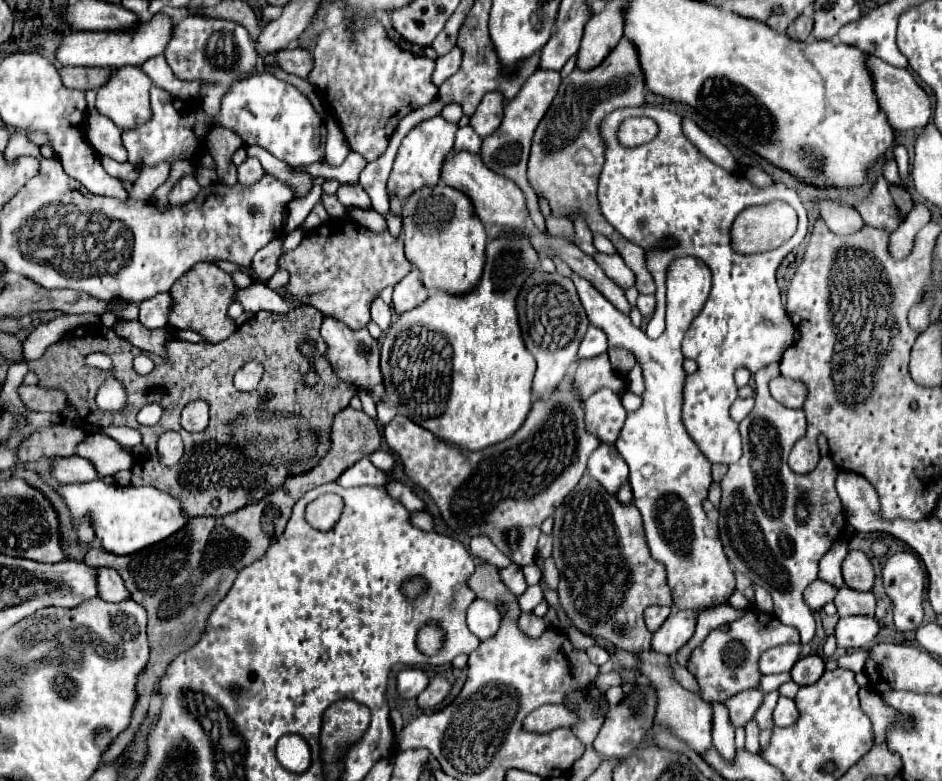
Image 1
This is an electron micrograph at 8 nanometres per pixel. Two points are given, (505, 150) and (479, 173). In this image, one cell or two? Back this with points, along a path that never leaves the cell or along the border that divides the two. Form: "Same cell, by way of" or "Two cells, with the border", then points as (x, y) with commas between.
Two cells, with the border (479, 154), (486, 167), (495, 171), (498, 175), (511, 179), (518, 187), (522, 188), (522, 191), (525, 192), (530, 216)

